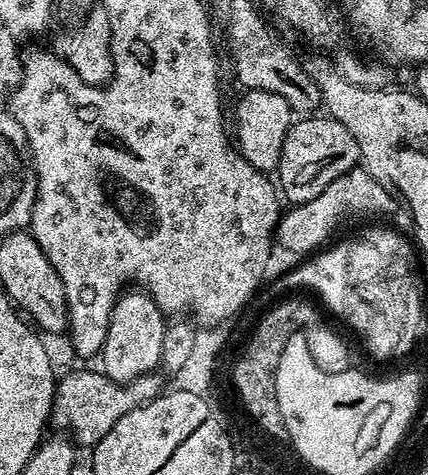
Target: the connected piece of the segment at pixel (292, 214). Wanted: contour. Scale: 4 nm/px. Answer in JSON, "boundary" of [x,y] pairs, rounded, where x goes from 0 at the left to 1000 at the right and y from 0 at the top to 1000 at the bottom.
{"boundary":[[[834,349],[815,364],[787,373],[773,381],[752,402],[745,419],[687,429],[654,455],[645,478],[645,505],[675,528],[722,537],[748,526],[783,497],[787,482],[797,480],[808,465],[857,461],[876,453],[909,453],[932,434],[925,413],[893,387],[879,371],[867,366],[848,349]]]}

